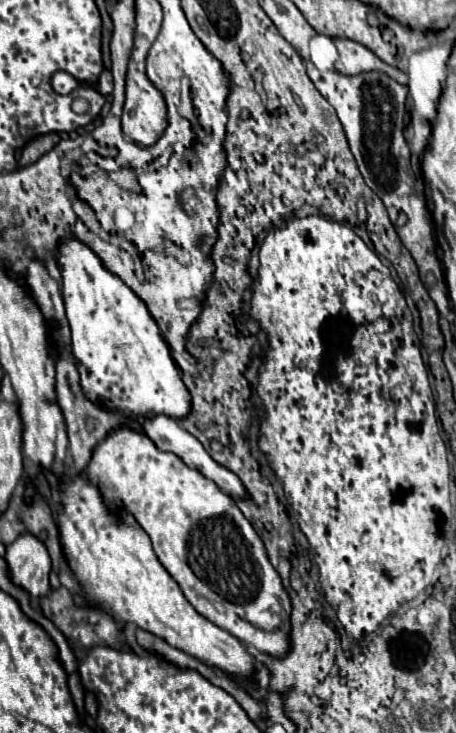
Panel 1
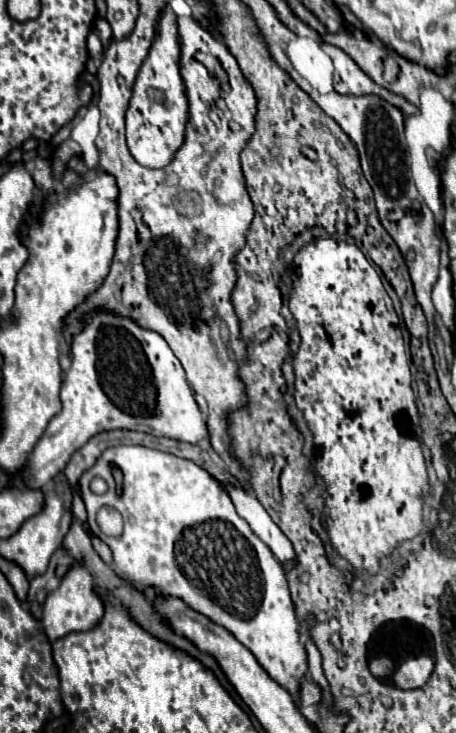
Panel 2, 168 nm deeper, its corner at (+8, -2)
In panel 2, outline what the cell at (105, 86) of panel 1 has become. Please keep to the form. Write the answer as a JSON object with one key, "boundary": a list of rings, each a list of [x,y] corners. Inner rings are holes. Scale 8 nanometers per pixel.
{"boundary":[[[95,31],[89,33],[89,37],[87,37],[87,47],[89,47],[89,53],[91,53],[93,59],[101,59],[101,57],[103,57],[103,47],[101,47],[101,41],[99,41],[99,37],[97,37]]]}

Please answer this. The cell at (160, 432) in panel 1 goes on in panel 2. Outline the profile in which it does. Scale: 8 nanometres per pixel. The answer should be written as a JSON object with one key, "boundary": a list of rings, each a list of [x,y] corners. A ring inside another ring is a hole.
{"boundary":[[[223,483],[229,491],[237,513],[249,523],[253,533],[273,551],[273,555],[285,565],[285,571],[293,571],[297,567],[297,557],[291,541],[285,537],[285,533],[273,523],[269,513],[263,509],[263,505],[245,489],[237,485]]]}

